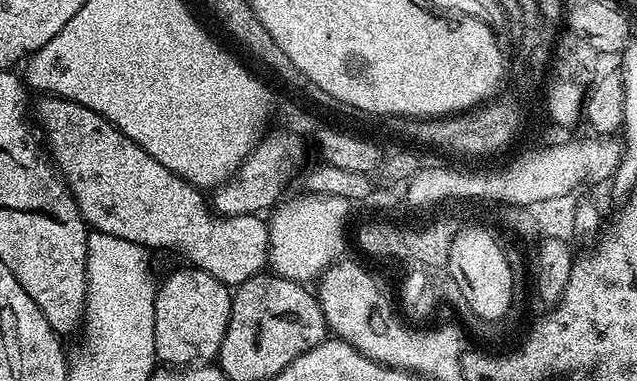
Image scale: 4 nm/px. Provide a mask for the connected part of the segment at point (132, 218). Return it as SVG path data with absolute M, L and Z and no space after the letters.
M42 95L32 113L38 116L37 128L46 132L44 145L50 148L48 157L62 174L62 180L74 196L83 219L91 230L128 239L147 250L176 249L187 257L193 268L208 271L220 283L237 287L259 276L270 260L270 227L261 216L249 213L239 217L212 215L211 206L202 198L203 190L178 177L164 163L148 155L128 135L124 135L110 121L80 101Z

